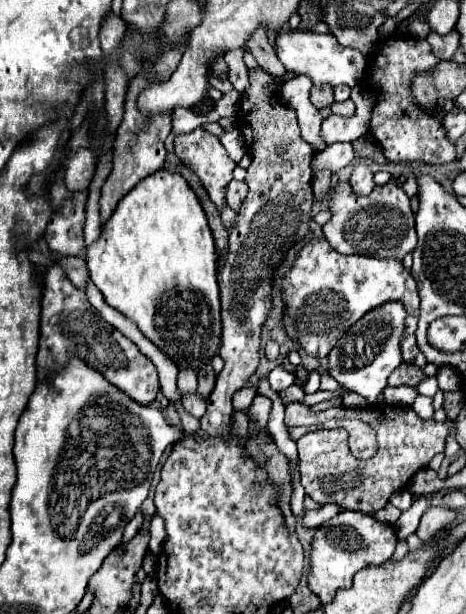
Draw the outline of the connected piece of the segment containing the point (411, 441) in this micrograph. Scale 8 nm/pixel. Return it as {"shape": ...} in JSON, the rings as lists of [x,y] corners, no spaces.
{"shape":[[[376,404],[364,410],[352,410],[352,414],[354,418],[358,414],[360,420],[370,420],[370,426],[376,430],[378,438],[378,452],[370,460],[354,458],[348,450],[346,432],[342,428],[308,432],[298,440],[302,486],[306,494],[320,504],[336,502],[348,510],[374,514],[386,506],[388,498],[396,490],[406,488],[410,478],[420,468],[428,466],[438,452],[444,452],[448,426],[434,420],[422,422],[410,406],[398,408],[390,404]]]}

